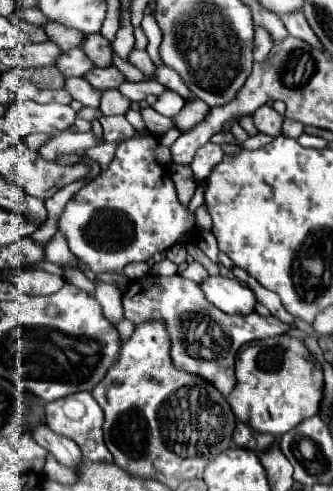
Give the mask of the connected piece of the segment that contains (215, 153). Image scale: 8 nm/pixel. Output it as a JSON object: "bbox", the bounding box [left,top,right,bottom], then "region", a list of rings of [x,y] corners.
{"bbox":[191,142,223,182],"region":[[[207,142],[203,148],[197,150],[193,162],[191,162],[191,168],[193,168],[193,174],[195,174],[195,180],[201,182],[205,176],[209,176],[209,172],[213,172],[213,168],[223,160],[223,152],[217,144],[211,144]]]}

